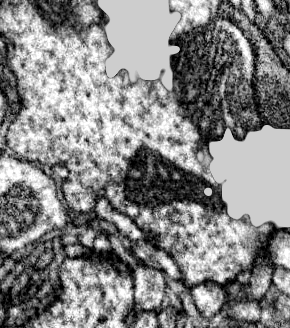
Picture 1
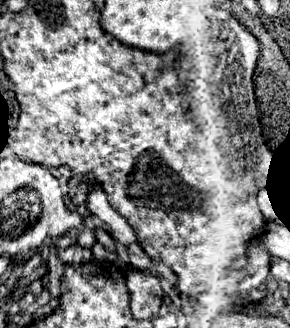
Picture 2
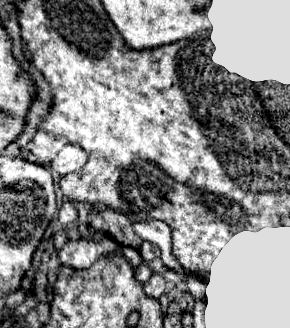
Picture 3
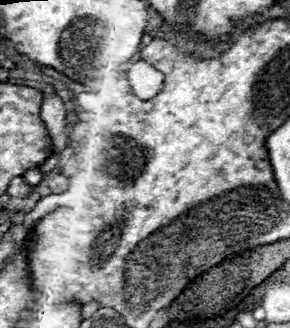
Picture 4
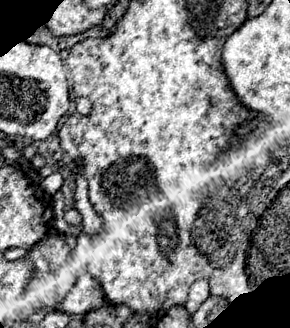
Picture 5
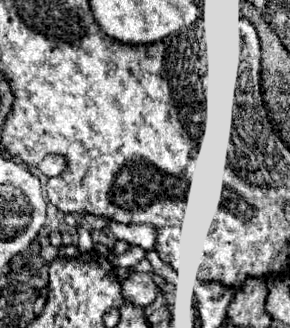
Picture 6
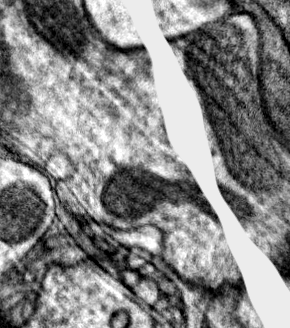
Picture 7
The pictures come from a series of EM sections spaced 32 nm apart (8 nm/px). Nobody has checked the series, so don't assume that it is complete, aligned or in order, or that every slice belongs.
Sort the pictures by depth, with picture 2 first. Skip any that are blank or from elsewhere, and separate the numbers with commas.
2, 1, 5, 6, 7, 3, 4

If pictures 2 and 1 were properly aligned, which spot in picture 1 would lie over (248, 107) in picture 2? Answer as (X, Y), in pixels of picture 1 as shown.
(251, 116)

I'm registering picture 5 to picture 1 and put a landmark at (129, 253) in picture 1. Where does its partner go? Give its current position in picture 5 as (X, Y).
(62, 212)

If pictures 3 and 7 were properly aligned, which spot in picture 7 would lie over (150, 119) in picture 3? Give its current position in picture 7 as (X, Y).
(134, 129)

